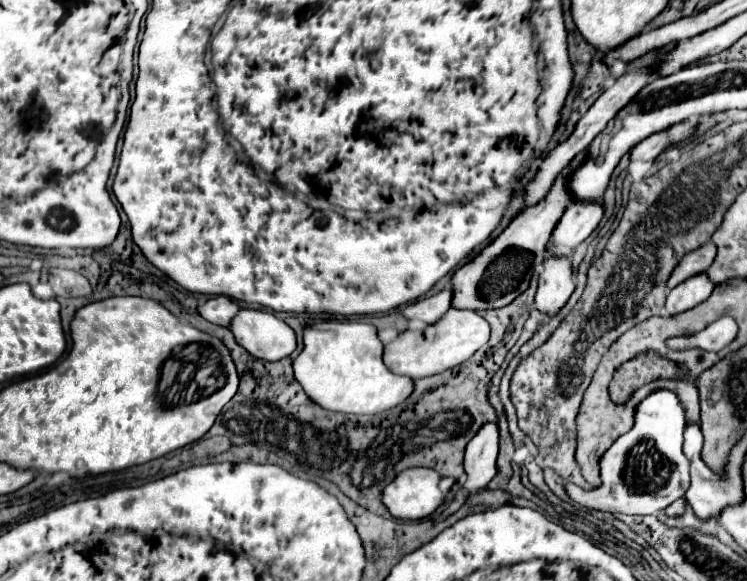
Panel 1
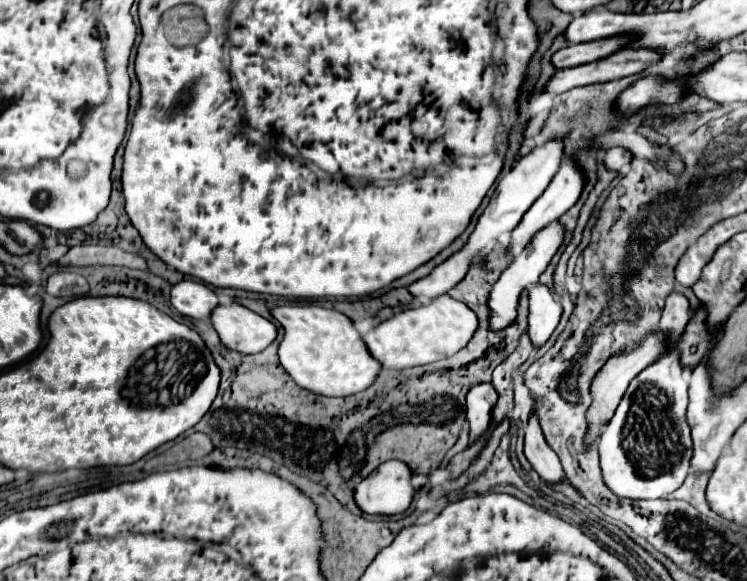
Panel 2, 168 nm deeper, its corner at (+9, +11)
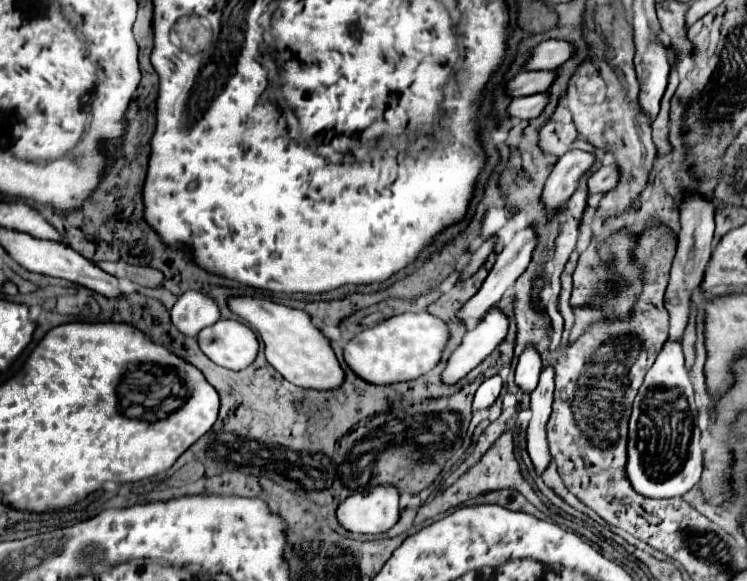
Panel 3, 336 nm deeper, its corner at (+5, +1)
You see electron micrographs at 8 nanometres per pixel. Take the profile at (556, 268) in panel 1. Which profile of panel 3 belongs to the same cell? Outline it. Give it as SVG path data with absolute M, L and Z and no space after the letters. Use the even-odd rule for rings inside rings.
M527 348L521 356L519 356L519 364L517 364L517 370L515 370L515 384L531 394L537 386L537 380L539 380L539 370L541 370L543 362L541 362L541 356L537 354L537 350L533 348Z

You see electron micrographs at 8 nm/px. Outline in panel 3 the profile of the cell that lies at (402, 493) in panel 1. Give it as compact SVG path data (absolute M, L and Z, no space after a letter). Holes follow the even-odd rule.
M391 484L355 492L337 506L335 516L349 532L383 534L399 520L399 492Z

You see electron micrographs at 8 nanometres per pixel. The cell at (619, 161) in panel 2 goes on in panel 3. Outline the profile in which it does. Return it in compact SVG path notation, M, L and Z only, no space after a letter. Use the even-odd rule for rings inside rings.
M605 164L587 178L587 190L589 194L609 192L611 188L615 188L617 180L619 180L619 170L615 170L611 164Z

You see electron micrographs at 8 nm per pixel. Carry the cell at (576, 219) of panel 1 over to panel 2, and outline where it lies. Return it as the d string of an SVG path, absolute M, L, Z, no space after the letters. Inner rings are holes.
M557 220L549 226L545 226L541 232L537 232L531 242L525 246L525 250L513 260L513 264L501 274L499 282L495 284L495 288L491 290L489 294L489 310L491 310L491 328L493 330L501 330L505 326L509 326L515 316L517 316L517 300L519 300L519 294L523 288L529 288L533 286L539 276L545 272L545 268L549 266L551 258L557 254L557 250L561 248L563 244L563 238L565 238L565 226Z

